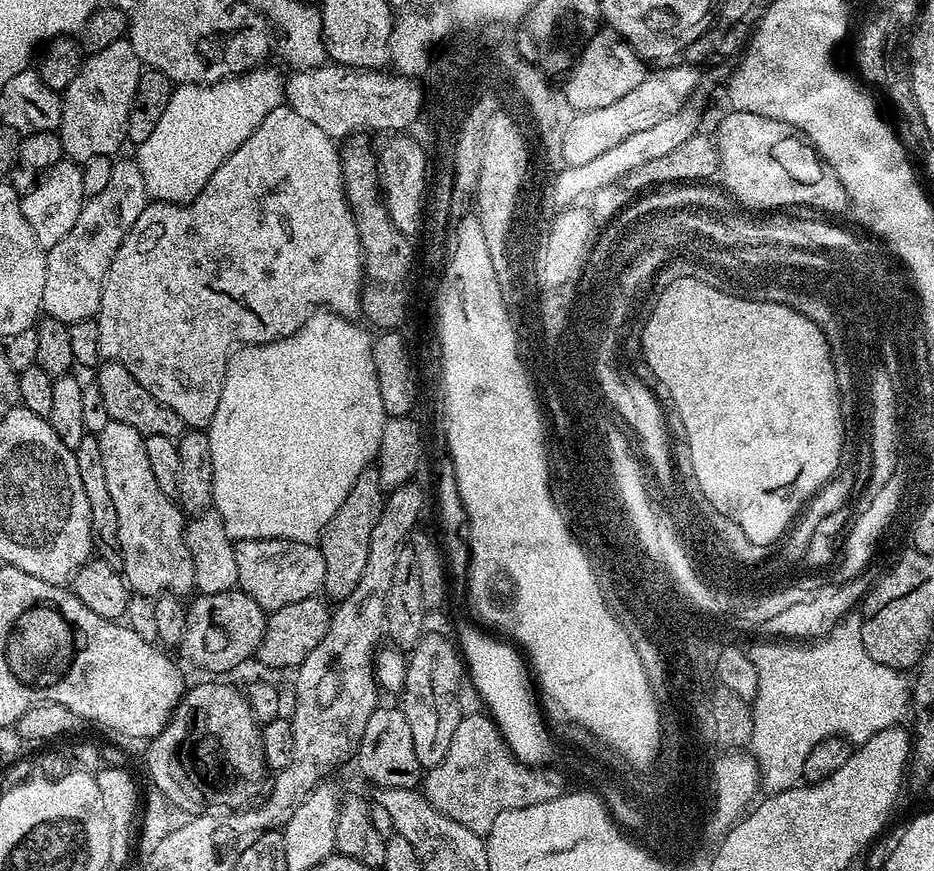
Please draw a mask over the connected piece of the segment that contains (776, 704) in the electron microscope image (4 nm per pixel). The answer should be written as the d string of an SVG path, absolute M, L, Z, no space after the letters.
M852 642L846 646L852 650L848 656L836 656L836 670L828 662L828 658L808 660L800 656L786 658L770 658L778 664L778 672L764 672L762 662L768 658L758 654L758 664L754 664L758 676L764 678L764 700L752 700L752 721L754 730L750 741L750 755L760 770L760 787L765 793L785 792L801 783L806 766L806 754L818 746L818 742L839 736L841 740L852 746L866 743L874 734L887 728L895 728L901 723L904 715L910 712L910 680L903 671L882 666L882 662L870 664L870 654L866 654L866 646L862 642Z

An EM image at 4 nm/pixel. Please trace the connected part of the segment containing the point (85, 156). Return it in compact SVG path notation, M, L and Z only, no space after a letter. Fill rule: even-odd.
M126 38L109 39L104 48L91 53L81 63L61 99L58 135L67 159L83 166L90 158L117 155L115 152L126 144L128 118L134 107L141 71L138 54L134 54L134 46L130 46Z

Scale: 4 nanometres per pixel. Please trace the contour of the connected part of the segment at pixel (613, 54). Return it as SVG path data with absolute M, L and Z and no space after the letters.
M601 30L580 49L568 74L572 78L568 95L573 104L598 110L630 94L646 75L646 64L621 36L611 30Z

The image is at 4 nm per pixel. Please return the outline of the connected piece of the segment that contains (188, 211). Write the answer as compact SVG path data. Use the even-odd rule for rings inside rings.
M281 106L270 110L270 114L262 118L258 130L254 130L254 134L250 134L250 138L246 138L246 142L242 142L242 146L238 146L238 150L234 150L234 154L230 154L230 158L226 158L226 162L222 162L218 170L214 170L210 182L206 182L203 190L189 204L149 202L142 214L138 214L138 222L130 226L122 246L118 246L118 254L114 254L102 286L100 311L94 317L98 326L100 355L104 360L113 360L126 366L126 370L130 370L130 374L134 374L134 378L138 378L138 382L142 382L142 386L146 386L146 390L154 394L156 401L174 410L174 414L178 414L178 418L182 418L189 429L207 429L208 423L214 418L214 410L218 410L218 398L222 398L226 366L237 348L250 344L269 344L292 336L317 310L337 312L339 316L349 318L361 315L363 254L358 226L344 193L341 149L338 144L336 148L336 144L333 137L318 130L318 126L302 118L302 114L294 114L292 108Z

